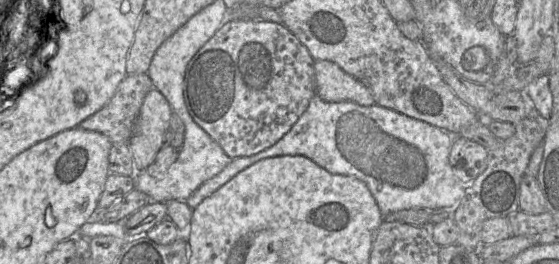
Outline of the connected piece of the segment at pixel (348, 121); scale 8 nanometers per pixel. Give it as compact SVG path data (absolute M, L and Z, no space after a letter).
M315 94L307 110L276 144L255 155L232 159L219 174L196 189L186 202L192 209L196 208L238 173L258 161L277 156L302 155L332 174L354 176L363 181L383 216L412 208L452 208L459 204L467 186L455 177L449 162L453 140L454 135L445 130L378 104L362 106L351 101L328 102Z

